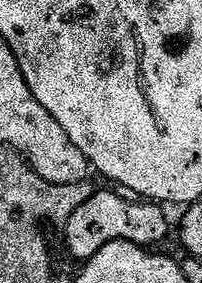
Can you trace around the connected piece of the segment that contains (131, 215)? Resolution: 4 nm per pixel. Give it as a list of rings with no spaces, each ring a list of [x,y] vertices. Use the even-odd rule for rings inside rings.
[[[97,190],[70,217],[66,228],[68,234],[68,251],[79,261],[92,259],[103,247],[113,245],[131,245],[141,249],[152,249],[155,243],[160,243],[168,235],[168,219],[161,208],[156,205],[141,205],[139,202],[127,203],[123,194],[112,191]],[[120,194],[120,195],[115,195]],[[144,206],[144,207],[139,207]]]

